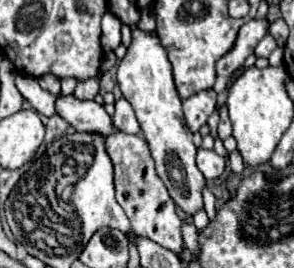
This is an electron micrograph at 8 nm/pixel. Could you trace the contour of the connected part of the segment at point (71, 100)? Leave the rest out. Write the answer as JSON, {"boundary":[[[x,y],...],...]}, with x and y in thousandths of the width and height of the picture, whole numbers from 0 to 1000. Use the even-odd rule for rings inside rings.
{"boundary":[[[252,354],[190,362],[190,414],[259,489],[333,496],[347,511],[367,511],[395,489],[381,437],[327,377],[265,377]]]}

